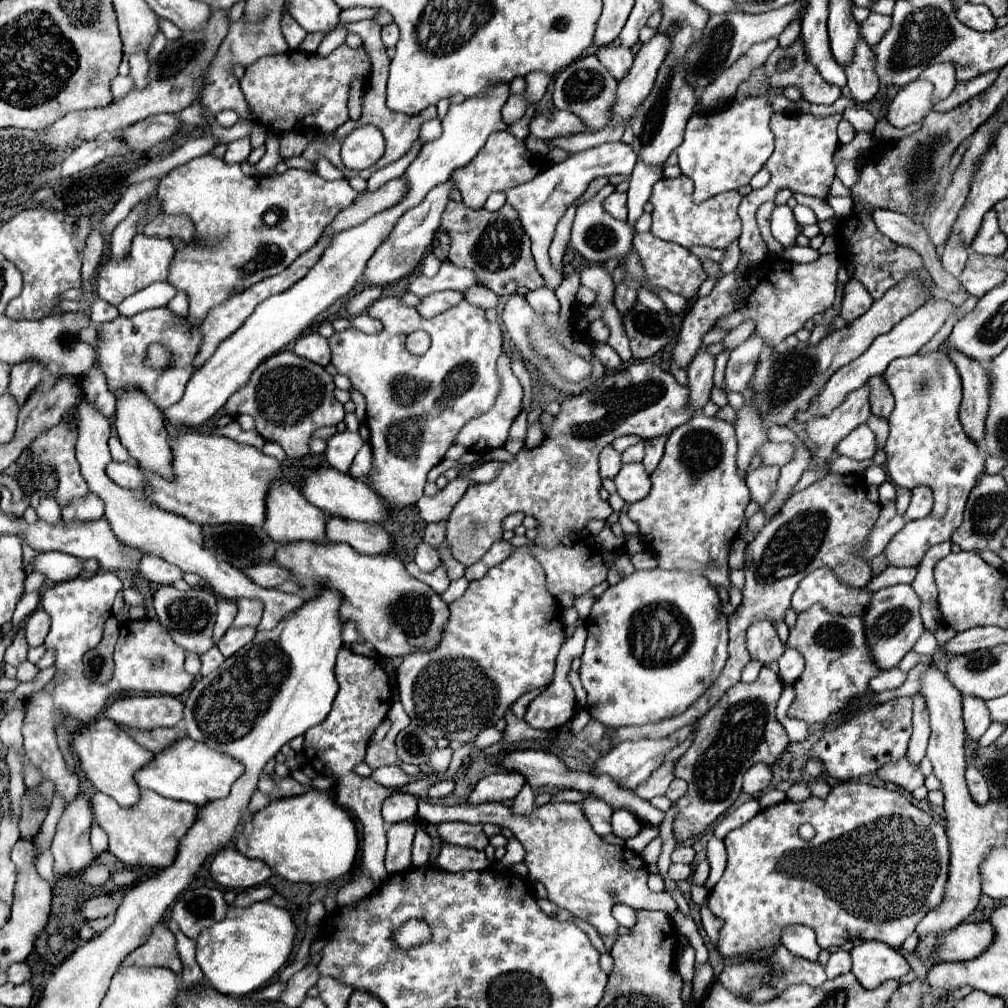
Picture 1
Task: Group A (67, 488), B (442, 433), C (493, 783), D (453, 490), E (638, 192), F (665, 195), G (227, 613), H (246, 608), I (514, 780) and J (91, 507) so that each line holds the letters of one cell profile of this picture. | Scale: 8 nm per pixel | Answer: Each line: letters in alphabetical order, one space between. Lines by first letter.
A
B
C I
D
E
F
G
H
J

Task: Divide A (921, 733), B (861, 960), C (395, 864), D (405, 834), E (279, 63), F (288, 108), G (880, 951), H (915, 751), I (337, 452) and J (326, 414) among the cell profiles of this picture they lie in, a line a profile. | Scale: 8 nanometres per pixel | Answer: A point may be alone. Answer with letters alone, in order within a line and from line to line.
A H
B G
C D
E F
I
J

